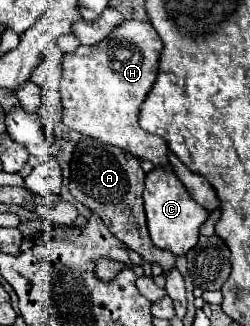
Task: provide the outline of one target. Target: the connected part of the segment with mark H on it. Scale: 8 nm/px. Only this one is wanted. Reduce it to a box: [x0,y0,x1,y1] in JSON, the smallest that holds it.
[59,18,169,166]

